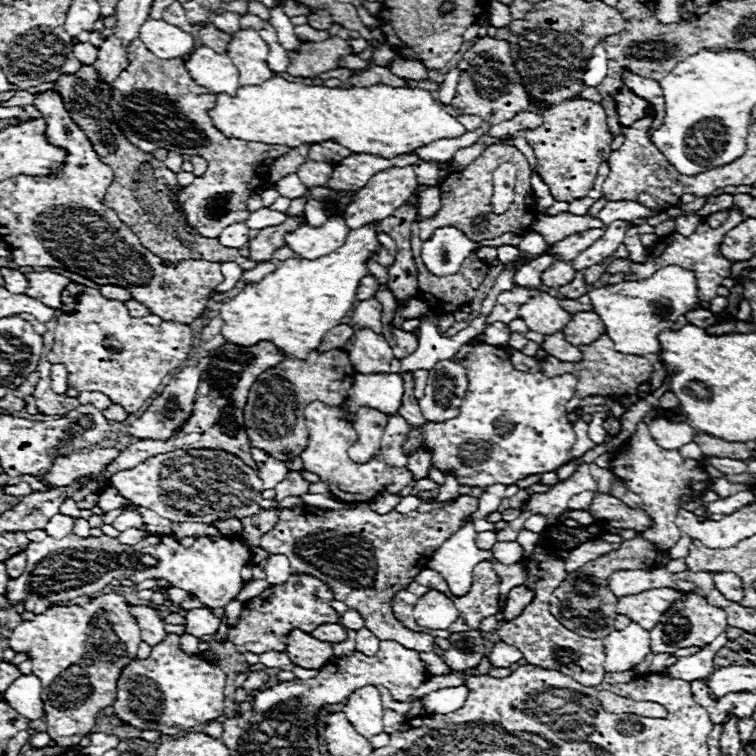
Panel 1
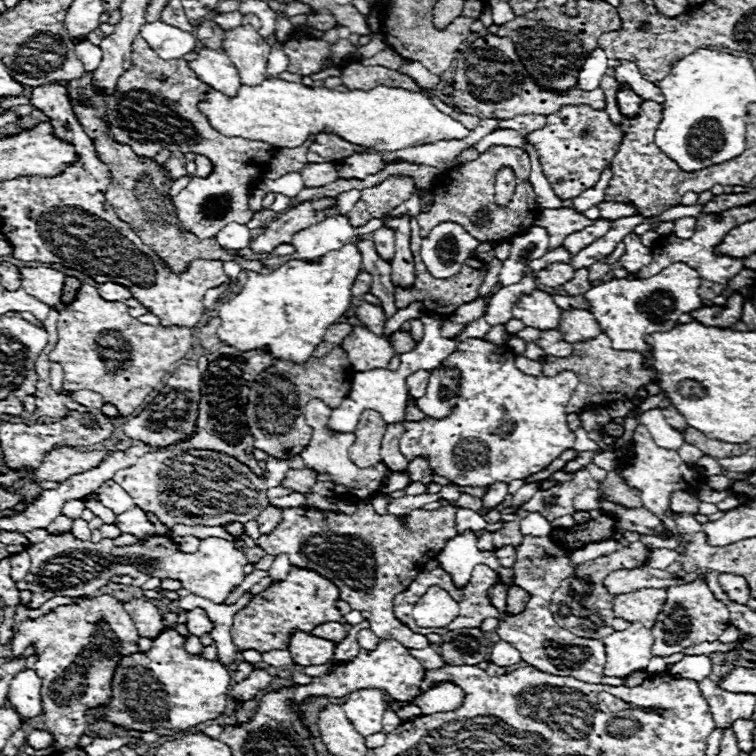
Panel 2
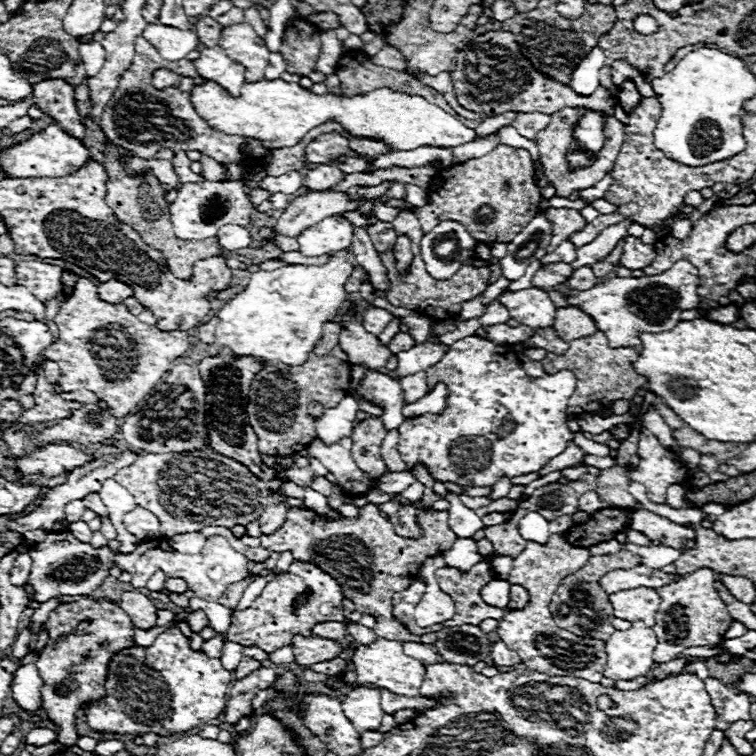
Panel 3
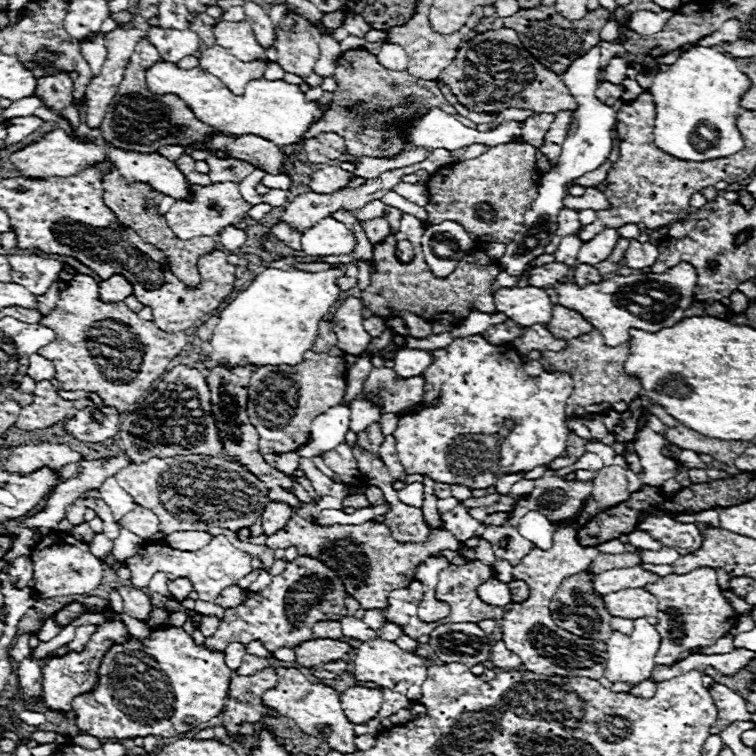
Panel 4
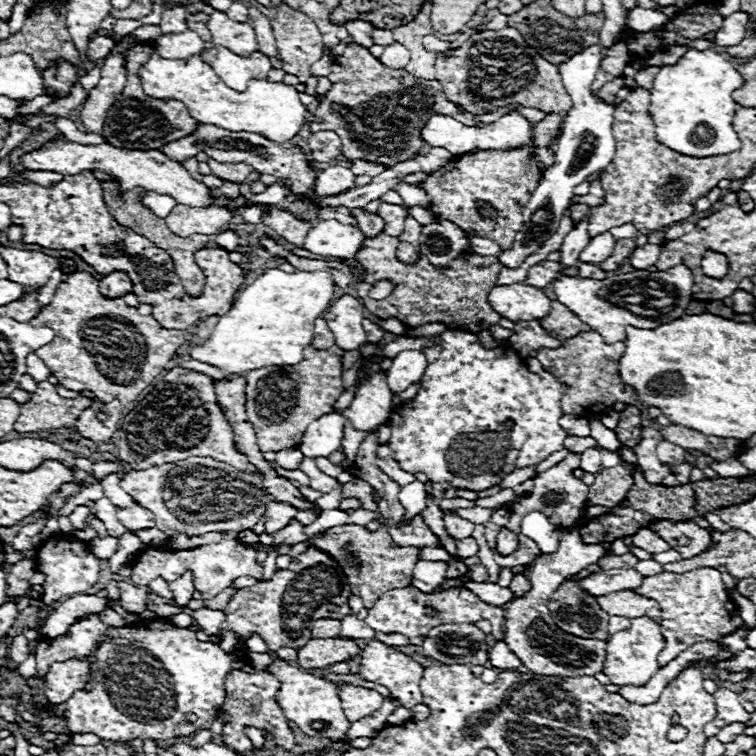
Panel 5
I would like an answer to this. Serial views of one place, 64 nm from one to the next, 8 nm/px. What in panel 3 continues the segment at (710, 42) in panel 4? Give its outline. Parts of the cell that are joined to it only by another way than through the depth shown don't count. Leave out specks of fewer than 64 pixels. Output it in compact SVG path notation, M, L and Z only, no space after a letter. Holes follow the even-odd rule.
M699 43L696 45L688 45L685 46L684 48L681 48L680 50L678 50L678 52L675 54L674 57L671 58L671 60L669 61L668 64L666 64L665 66L665 70L668 70L668 72L670 72L670 70L672 70L676 64L690 51L704 47L705 44L704 43Z

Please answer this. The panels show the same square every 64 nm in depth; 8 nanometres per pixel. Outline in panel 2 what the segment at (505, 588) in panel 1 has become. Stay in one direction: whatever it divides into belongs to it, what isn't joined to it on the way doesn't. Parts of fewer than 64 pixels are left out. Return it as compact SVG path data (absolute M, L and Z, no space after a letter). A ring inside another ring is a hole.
M474 532L458 534L458 536L450 538L450 542L446 542L446 546L436 556L440 568L452 576L454 586L458 586L458 588L466 586L466 582L470 582L472 566L476 566L476 564L488 564L500 576L502 584L512 586L514 584L512 568L500 566L494 552L480 552L476 548L476 540L478 540L478 536Z

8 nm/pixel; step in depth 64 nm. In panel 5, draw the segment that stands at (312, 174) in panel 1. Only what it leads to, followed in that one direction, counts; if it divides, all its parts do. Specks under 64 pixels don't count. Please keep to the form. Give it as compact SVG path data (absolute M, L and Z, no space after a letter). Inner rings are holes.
M328 166L326 170L318 172L316 182L314 182L314 192L318 196L334 196L344 190L354 188L354 174L350 168L344 166Z

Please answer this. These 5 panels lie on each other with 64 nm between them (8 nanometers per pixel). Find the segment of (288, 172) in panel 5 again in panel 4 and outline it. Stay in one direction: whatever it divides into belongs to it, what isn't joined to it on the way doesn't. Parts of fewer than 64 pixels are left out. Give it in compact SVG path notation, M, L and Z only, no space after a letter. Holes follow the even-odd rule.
M254 134L240 136L232 140L230 136L216 136L212 140L212 148L228 148L232 158L244 160L256 168L262 168L270 174L278 174L282 168L282 152L272 142L258 138ZM162 146L162 150L158 150L158 154L162 154L164 158L170 158L172 162L180 156L180 154L188 154L188 152L192 152L190 148L182 148L182 146Z

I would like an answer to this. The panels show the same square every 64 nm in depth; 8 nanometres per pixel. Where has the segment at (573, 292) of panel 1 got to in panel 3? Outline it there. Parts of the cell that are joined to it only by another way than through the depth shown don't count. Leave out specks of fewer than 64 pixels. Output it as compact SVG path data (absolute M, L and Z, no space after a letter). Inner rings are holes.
M582 266L582 268L576 268L570 276L570 280L566 282L566 286L570 290L586 290L590 286L594 286L598 282L598 278L594 276L592 268L590 266Z

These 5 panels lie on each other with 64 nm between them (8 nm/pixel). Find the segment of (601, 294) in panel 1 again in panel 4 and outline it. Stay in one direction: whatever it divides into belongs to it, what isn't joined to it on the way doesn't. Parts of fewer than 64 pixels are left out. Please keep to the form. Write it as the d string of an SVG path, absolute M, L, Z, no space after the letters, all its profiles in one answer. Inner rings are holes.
M680 262L664 274L644 272L632 276L614 276L610 280L588 284L584 288L578 288L572 282L560 282L560 286L556 286L556 292L562 306L578 310L604 336L604 342L608 346L618 346L630 342L630 328L658 332L682 320L684 310L690 308L696 300L696 282L698 274L694 272L694 266L690 266L688 262Z

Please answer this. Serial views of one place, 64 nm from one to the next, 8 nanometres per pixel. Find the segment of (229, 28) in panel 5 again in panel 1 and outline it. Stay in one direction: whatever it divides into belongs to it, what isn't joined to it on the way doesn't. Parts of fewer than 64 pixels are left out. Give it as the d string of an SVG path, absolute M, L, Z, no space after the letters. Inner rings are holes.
M238 30L228 44L228 56L240 70L240 86L258 86L274 76L266 64L268 44L260 38L258 30Z

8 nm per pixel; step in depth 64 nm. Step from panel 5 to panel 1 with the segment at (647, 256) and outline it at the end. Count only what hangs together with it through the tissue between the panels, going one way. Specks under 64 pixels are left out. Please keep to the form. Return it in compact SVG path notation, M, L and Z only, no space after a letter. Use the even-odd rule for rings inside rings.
M630 224L630 228L626 230L626 238L624 238L624 244L630 252L630 260L632 262L644 262L648 256L644 252L644 246L640 242L640 232L638 232L638 226L636 224Z

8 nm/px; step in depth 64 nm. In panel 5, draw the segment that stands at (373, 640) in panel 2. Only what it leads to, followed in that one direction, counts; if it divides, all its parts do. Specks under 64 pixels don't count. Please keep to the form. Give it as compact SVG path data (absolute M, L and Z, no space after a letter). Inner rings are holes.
M346 616L340 618L342 622L342 636L344 638L362 638L362 640L372 640L376 636L376 632L364 624L364 620L358 620L356 616Z

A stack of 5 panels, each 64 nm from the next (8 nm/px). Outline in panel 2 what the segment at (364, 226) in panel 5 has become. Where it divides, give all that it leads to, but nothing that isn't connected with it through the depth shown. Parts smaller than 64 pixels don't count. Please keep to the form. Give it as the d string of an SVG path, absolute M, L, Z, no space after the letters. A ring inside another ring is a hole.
M382 226L382 228L374 230L370 236L374 240L374 248L378 250L378 256L382 260L386 260L386 262L392 262L394 252L396 252L396 248L394 248L394 232Z

